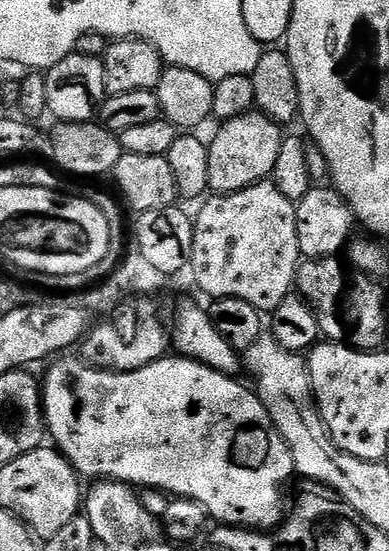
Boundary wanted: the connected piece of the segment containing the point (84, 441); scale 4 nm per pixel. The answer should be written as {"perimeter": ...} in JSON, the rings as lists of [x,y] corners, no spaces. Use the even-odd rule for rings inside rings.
{"perimeter":[[[71,354],[64,355],[62,358],[56,359],[54,363],[55,362],[56,364],[48,370],[47,377],[42,377],[41,380],[41,391],[43,394],[43,418],[45,421],[45,428],[49,433],[50,439],[51,436],[53,439],[55,439],[52,440],[54,447],[58,448],[59,451],[62,452],[64,458],[75,467],[75,470],[79,473],[80,477],[87,478],[87,476],[92,476],[90,479],[95,482],[101,480],[120,480],[123,484],[132,485],[139,490],[144,488],[153,488],[157,492],[168,493],[175,498],[196,500],[197,502],[201,502],[201,506],[205,506],[207,515],[212,521],[219,520],[215,522],[218,522],[223,526],[238,526],[241,528],[253,528],[256,530],[274,530],[283,523],[285,519],[285,508],[283,512],[283,483],[285,483],[286,480],[290,478],[290,476],[293,476],[293,473],[295,472],[293,458],[289,454],[289,446],[285,443],[285,441],[283,441],[281,434],[273,426],[273,422],[269,418],[269,414],[265,410],[265,406],[262,404],[262,402],[260,402],[258,395],[256,395],[256,393],[252,391],[250,387],[247,389],[241,381],[235,380],[239,378],[236,378],[234,375],[225,372],[218,372],[209,366],[205,366],[201,362],[197,362],[196,360],[188,360],[186,356],[180,356],[178,354],[168,354],[164,356],[163,359],[153,362],[149,366],[145,366],[141,370],[133,370],[132,372],[108,372],[105,368],[96,368],[95,365],[88,364],[87,361],[82,358],[76,358],[76,360],[74,360],[74,358],[71,357]]]}

